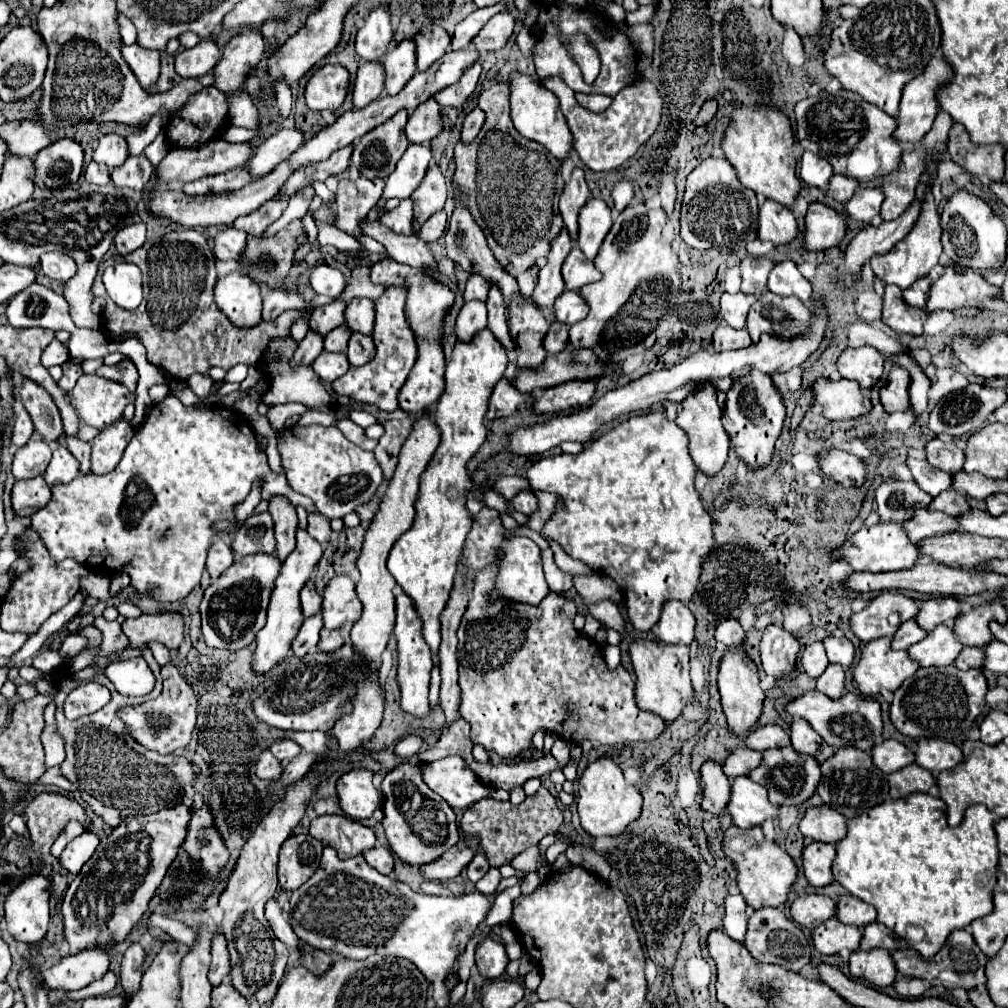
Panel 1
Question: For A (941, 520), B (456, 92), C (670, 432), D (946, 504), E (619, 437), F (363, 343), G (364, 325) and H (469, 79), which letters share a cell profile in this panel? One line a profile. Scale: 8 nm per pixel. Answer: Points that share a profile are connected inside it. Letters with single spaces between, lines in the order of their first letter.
A
B H
C E
D
F
G

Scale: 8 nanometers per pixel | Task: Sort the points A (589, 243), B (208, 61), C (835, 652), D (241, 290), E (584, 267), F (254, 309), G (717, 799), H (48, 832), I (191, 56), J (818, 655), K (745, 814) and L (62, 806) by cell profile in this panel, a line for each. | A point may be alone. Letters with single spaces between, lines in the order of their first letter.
A
B I
C
D F
E
G
H L
J
K

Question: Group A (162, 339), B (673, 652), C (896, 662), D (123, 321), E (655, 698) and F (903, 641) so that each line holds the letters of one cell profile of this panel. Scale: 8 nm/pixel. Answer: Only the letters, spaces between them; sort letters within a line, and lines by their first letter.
A D
B E
C
F

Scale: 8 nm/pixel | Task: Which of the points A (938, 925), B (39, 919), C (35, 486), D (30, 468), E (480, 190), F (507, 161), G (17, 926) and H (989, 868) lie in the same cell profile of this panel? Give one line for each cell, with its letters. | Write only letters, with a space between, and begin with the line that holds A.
A H
B G
C
D
E F

